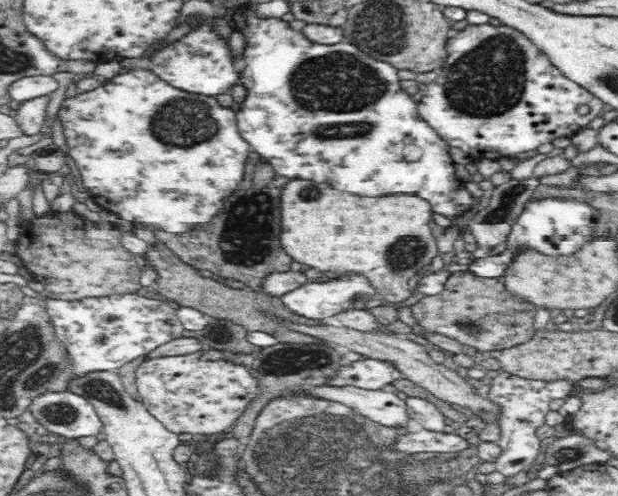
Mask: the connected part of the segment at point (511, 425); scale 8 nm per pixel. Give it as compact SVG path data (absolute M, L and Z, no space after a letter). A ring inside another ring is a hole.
M502 370L501 373L490 379L490 385L483 390L488 401L500 406L502 413L498 418L498 426L501 430L501 438L498 445L502 453L494 462L496 470L503 473L505 477L511 477L519 471L528 471L533 461L540 460L541 441L535 435L537 427L545 424L546 415L550 411L549 402L556 399L566 399L573 396L579 387L571 382L563 381L535 381L535 379L524 379Z

